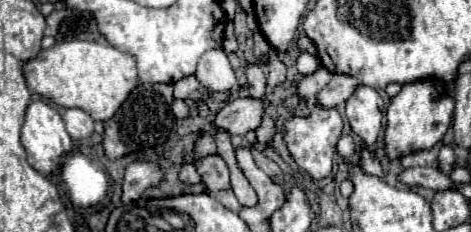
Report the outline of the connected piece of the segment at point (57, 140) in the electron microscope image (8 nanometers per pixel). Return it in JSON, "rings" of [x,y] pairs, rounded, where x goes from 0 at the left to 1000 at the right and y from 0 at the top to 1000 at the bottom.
{"rings":[[[72,427],[55,487],[51,487],[51,539],[47,539],[47,634],[59,668],[59,703],[81,737],[81,746],[110,746],[132,711],[132,685],[140,659],[153,642],[153,599],[140,573],[136,522],[119,461],[102,427]]]}

